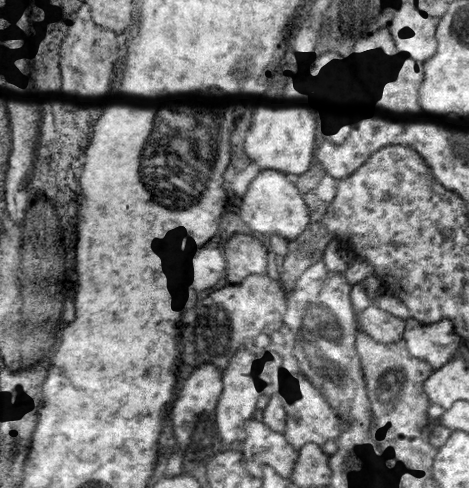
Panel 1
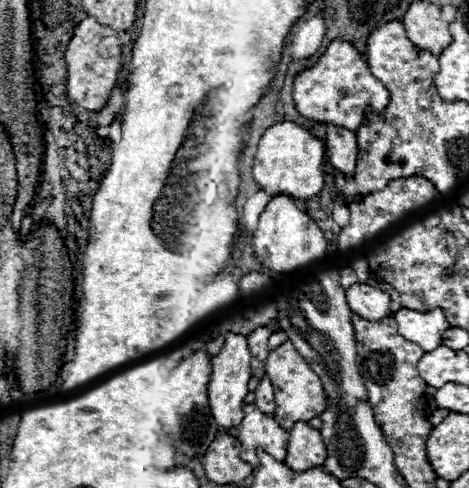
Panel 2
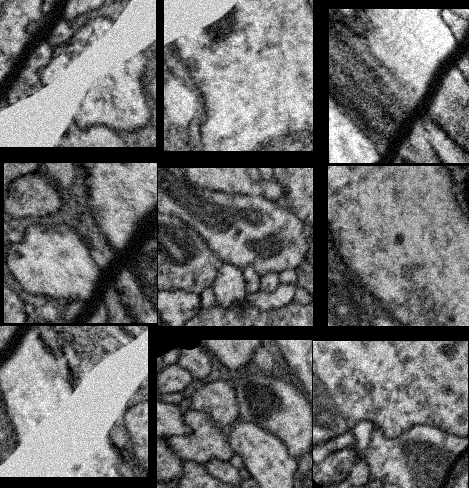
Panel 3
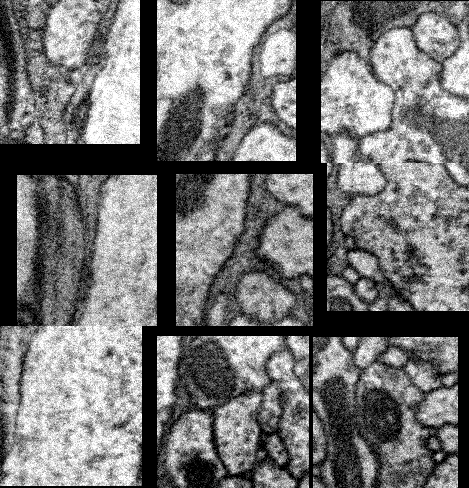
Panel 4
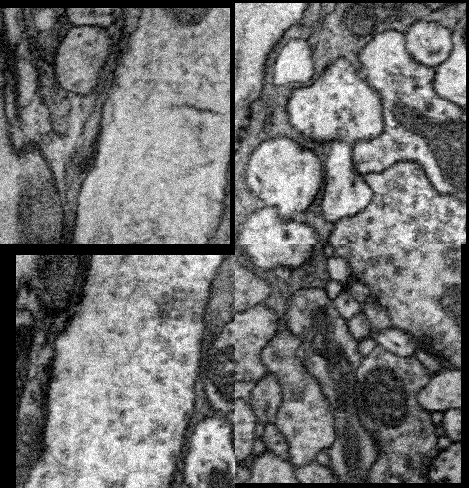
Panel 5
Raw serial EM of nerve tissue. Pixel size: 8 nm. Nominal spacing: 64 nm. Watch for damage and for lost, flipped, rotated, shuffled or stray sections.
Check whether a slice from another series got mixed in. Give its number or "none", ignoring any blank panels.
none

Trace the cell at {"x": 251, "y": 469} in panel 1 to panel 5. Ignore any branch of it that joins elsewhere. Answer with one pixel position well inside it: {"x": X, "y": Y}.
{"x": 268, "y": 469}

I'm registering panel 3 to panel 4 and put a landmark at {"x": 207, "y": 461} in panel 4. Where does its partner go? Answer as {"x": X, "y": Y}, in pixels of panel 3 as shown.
{"x": 260, "y": 412}

